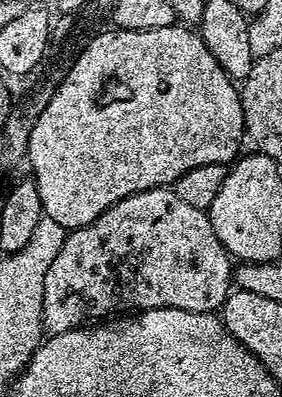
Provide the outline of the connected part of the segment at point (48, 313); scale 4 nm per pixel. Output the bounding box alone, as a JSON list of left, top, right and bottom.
[42,188,233,335]

